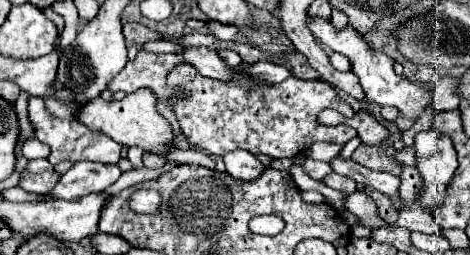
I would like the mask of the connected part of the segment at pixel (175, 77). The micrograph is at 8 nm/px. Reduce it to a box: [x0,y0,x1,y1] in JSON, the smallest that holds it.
[169,66,357,158]

